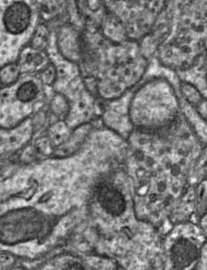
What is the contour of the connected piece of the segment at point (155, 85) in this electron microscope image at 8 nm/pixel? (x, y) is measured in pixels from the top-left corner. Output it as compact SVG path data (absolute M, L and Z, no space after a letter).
M164 79L146 83L132 99L129 114L136 129L163 130L179 114L172 86Z

